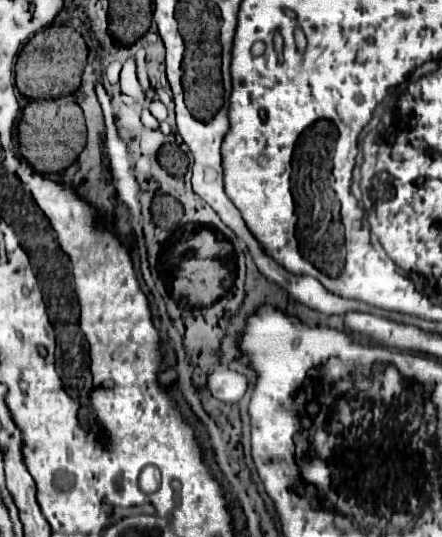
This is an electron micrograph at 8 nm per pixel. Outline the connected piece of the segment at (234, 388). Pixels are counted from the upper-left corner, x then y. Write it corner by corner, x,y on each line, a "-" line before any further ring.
228,368
214,370
208,376
208,390
210,390
210,394
216,400
222,400
222,402
238,402
244,396
246,386
248,386
246,376
238,374
238,372
232,372

